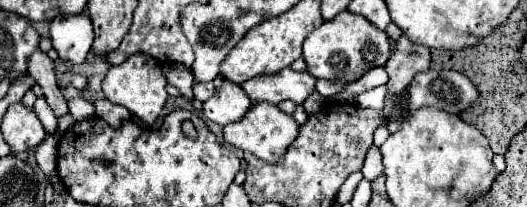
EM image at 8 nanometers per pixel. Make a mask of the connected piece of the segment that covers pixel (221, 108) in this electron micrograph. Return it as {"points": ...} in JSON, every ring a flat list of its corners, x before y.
{"points":[[224,79,224,83,216,89,216,93,202,103,202,111,210,121,224,127,228,123,240,121,246,115,246,111,250,109,246,97,248,95,244,95,240,85]]}

